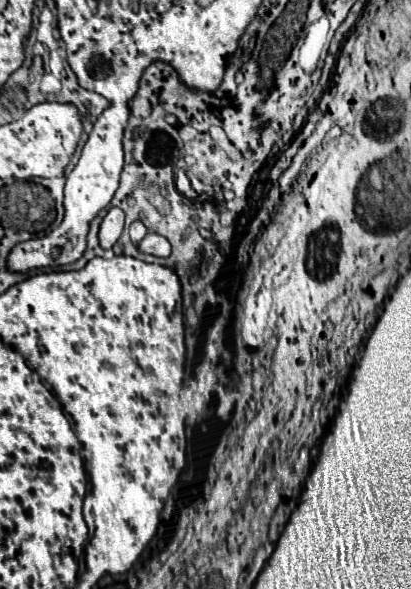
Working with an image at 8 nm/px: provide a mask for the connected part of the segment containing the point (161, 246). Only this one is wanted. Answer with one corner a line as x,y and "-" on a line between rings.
147,233
139,243
137,243
139,253
149,253
155,257
169,257
171,255
171,245
165,237
157,233

